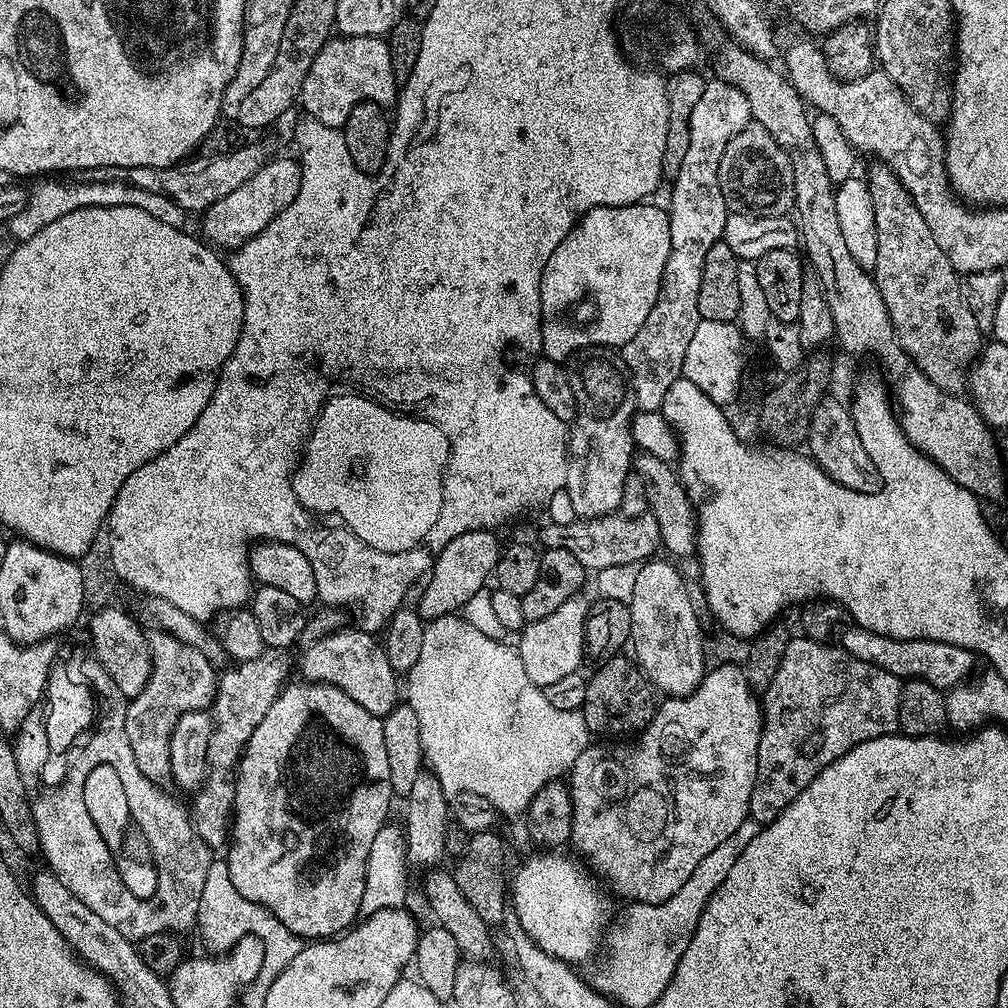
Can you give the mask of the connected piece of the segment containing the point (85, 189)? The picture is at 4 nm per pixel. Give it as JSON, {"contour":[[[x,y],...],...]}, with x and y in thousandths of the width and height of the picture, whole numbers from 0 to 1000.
{"contour":[[[44,177],[36,183],[26,194],[26,201],[18,212],[14,212],[7,219],[8,231],[13,239],[23,240],[34,236],[42,224],[50,224],[54,216],[62,216],[62,212],[69,212],[69,208],[77,208],[85,204],[137,204],[137,208],[145,208],[157,220],[165,220],[165,224],[180,225],[184,220],[185,211],[167,194],[153,192],[149,188],[137,188],[137,185],[129,185],[120,179],[113,181],[93,181],[90,177],[84,178],[84,183],[63,183],[60,177]]]}

